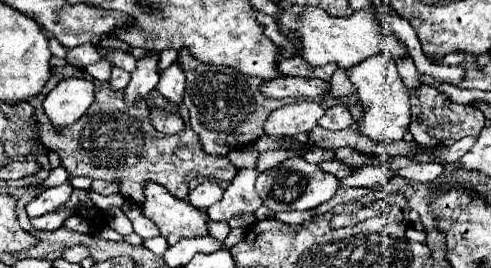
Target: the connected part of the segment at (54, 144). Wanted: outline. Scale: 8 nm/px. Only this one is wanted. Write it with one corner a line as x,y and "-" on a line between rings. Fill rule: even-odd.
71,65
52,70
50,81
43,87
36,98
28,98
26,102
34,108
34,116
38,122
37,138
48,150
56,150
62,158
62,166
68,170
70,176
88,176
92,180
118,180
121,194
125,199
131,199
136,204
144,201
144,182
154,180
168,188
168,192
180,200
188,198
188,182
198,174
216,178
216,180
232,180
236,176
236,168
230,164
226,156
210,156
204,154
198,134
190,128
188,110
182,104
180,116
184,118
186,128
180,134
166,136
154,130
148,118
148,108
152,102
138,101
128,106
124,101
123,90
114,91
109,82
98,82
95,98
90,110
74,122
64,134
56,134
48,116
42,110
42,94
45,96
61,80
76,77
85,79
85,70

